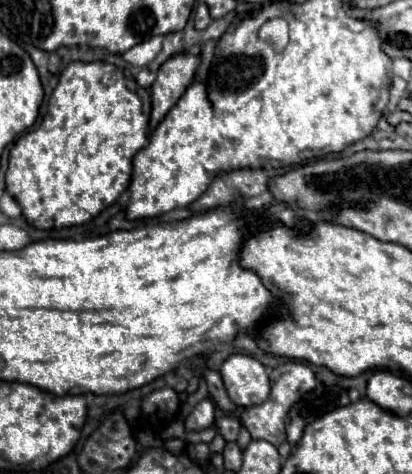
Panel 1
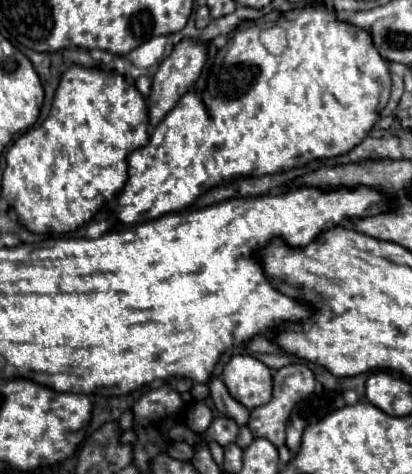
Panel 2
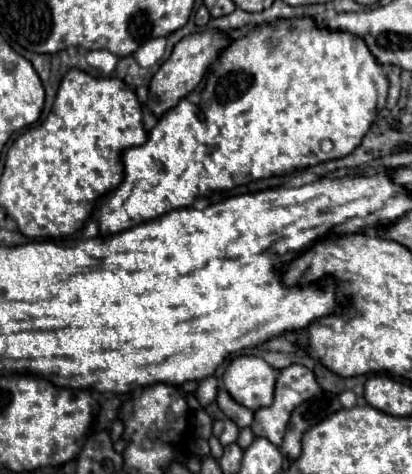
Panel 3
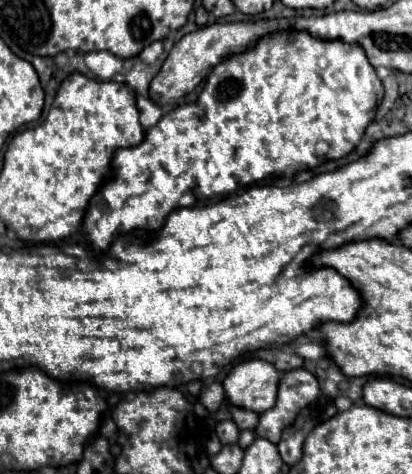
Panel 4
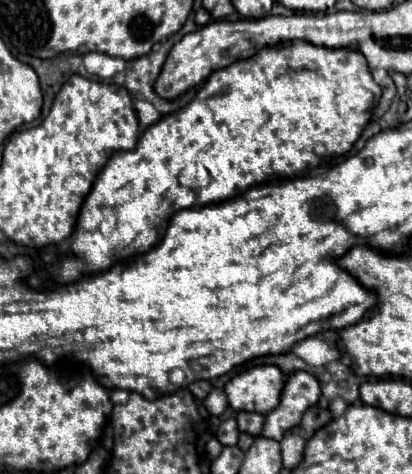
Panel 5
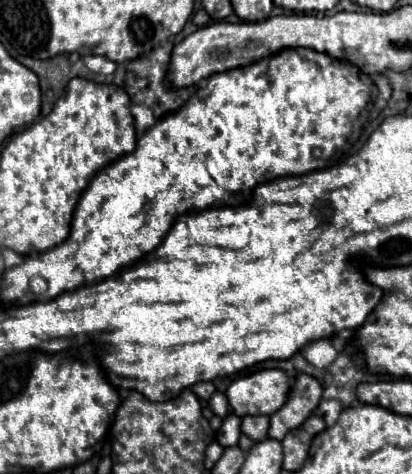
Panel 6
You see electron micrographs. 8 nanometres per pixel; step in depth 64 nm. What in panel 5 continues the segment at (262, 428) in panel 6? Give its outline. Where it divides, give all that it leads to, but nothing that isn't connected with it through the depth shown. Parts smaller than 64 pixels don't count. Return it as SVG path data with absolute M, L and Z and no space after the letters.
M238 412L236 414L236 422L240 432L248 432L252 436L258 436L264 424L264 416L258 412Z

